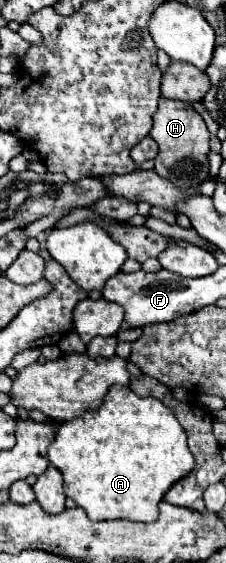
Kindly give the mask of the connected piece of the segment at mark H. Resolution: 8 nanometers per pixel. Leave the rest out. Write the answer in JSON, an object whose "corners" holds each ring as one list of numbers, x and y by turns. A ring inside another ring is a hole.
{"corners":[[160,98,158,112,154,114,154,126,150,136,156,140,160,152,156,156,156,172,176,184,176,188,186,190,190,186,200,186,204,180,210,178,208,168,208,154,210,154,210,132,202,120,202,116,186,102],[188,184,188,186,182,186]]}

